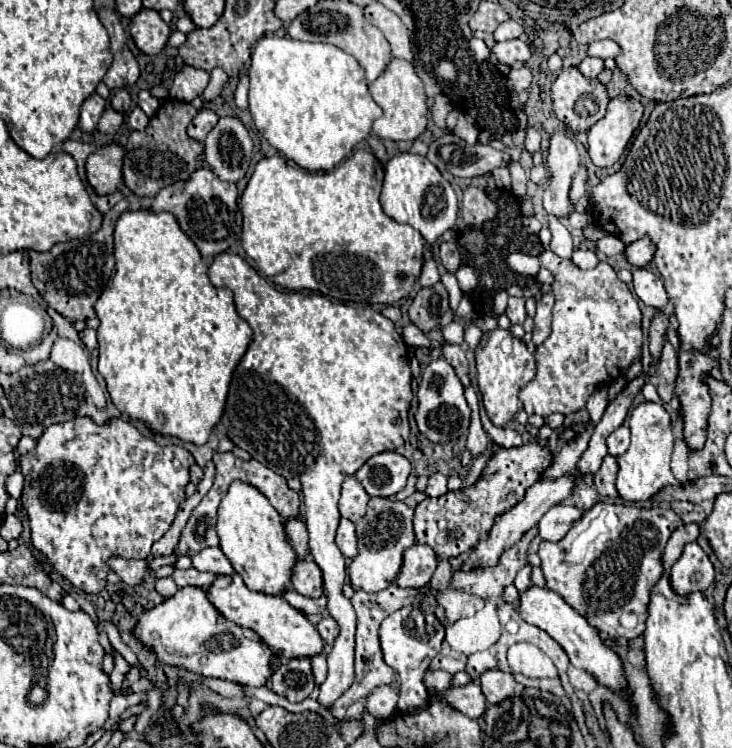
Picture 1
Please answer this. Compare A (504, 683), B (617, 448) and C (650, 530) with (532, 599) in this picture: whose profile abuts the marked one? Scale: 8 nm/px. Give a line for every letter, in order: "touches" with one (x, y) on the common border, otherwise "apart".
A: apart
B: apart
C: touches (574, 610)

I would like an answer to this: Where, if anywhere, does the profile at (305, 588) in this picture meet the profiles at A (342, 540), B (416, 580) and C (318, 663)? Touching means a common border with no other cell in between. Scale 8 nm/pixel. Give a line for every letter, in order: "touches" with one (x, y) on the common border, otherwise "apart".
A: apart
B: apart
C: apart

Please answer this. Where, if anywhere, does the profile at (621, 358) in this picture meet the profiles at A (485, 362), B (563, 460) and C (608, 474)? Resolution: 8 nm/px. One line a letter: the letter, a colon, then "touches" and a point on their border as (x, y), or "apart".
A: touches (529, 382)
B: touches (575, 410)
C: apart

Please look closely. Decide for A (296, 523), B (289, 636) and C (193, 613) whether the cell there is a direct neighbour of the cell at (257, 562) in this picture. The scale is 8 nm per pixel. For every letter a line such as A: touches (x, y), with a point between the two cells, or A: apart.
A: touches (288, 541)
B: touches (254, 590)
C: apart

